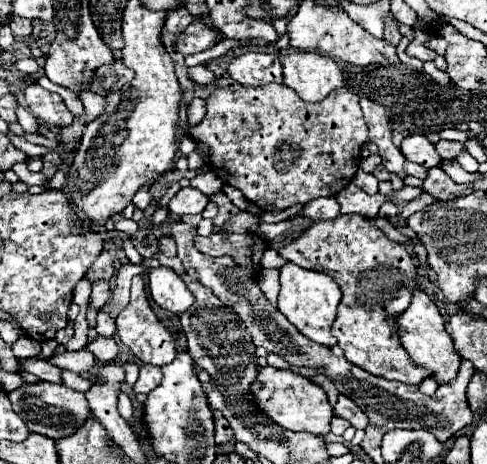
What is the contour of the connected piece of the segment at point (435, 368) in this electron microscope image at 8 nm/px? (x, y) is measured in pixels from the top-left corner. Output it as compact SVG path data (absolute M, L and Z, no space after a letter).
M416 289L410 307L396 321L400 323L400 341L404 349L408 351L412 363L418 367L426 367L438 385L454 381L458 375L458 367L460 367L460 355L454 351L452 339L444 327L446 321L440 315L438 307L432 303L432 299L424 291Z

